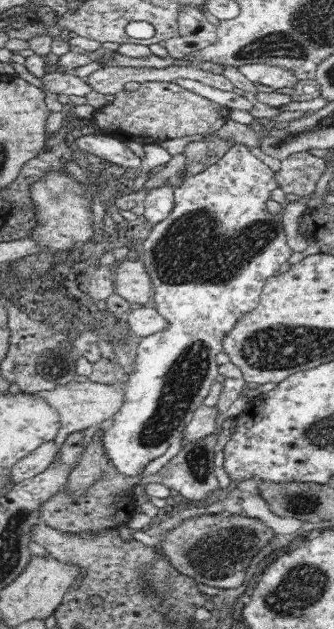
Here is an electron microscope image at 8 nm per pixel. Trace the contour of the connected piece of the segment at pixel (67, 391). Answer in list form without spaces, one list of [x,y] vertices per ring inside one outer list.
[[[89,380],[85,381],[85,383],[71,381],[66,386],[59,385],[51,391],[41,391],[38,395],[58,413],[60,429],[56,438],[53,440],[58,448],[63,445],[69,434],[85,431],[89,427],[100,425],[106,419],[113,419],[126,400],[122,383],[109,386],[102,385],[101,383],[93,383]]]

